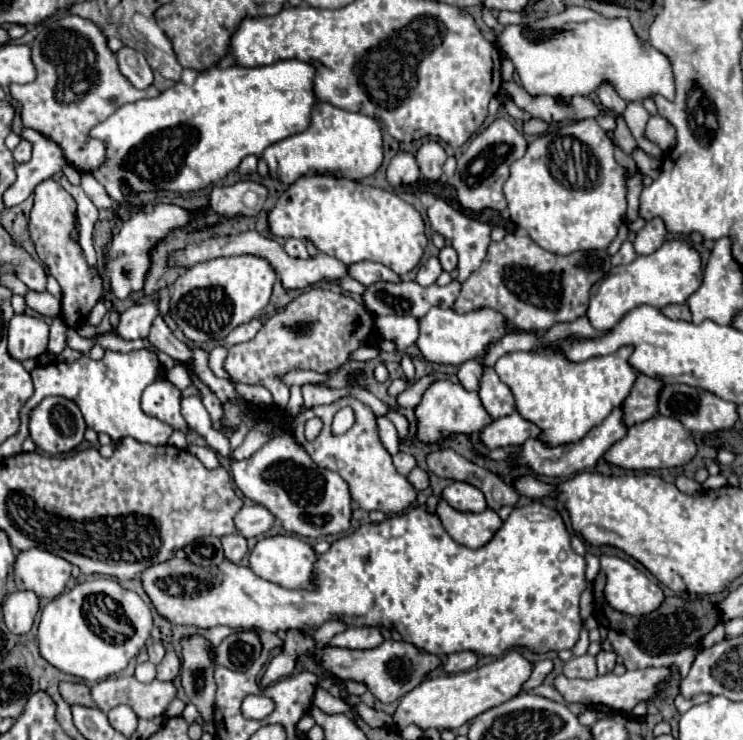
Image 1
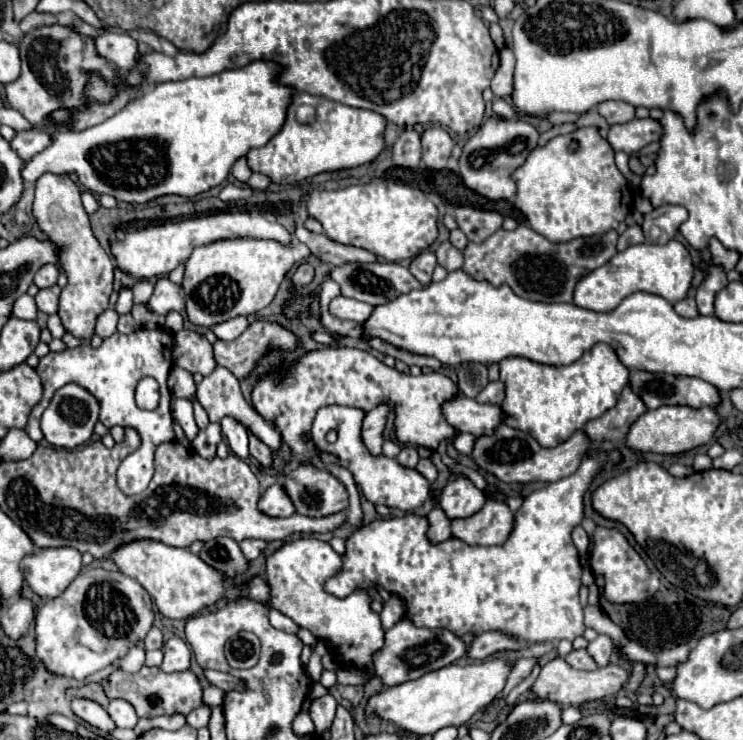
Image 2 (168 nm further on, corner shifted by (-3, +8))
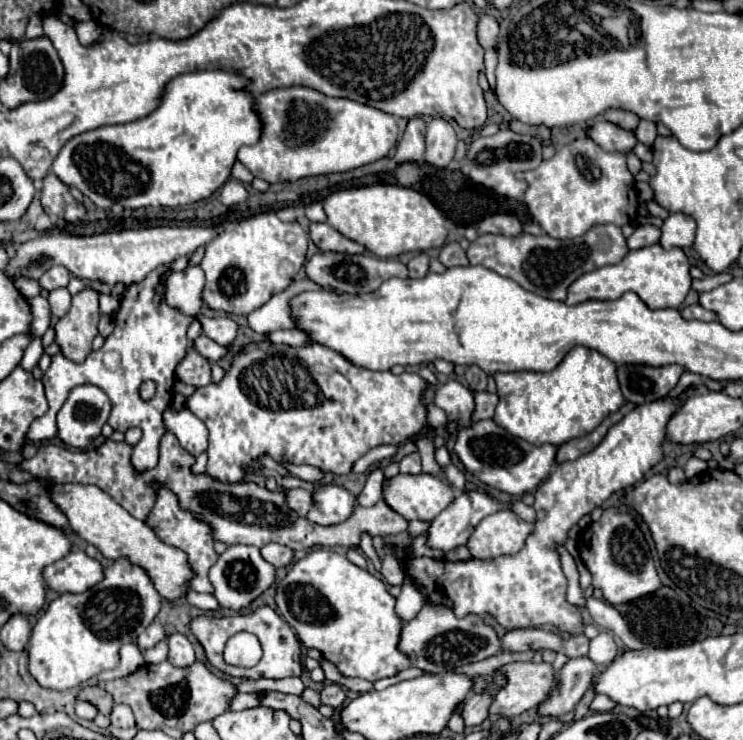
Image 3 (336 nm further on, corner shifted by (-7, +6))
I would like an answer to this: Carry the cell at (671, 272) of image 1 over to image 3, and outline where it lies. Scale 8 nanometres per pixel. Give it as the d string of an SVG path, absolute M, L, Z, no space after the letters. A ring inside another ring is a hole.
M659 244L645 246L639 250L631 250L619 264L601 266L593 272L583 274L569 286L567 304L581 304L585 300L613 300L621 298L625 292L635 292L649 308L679 308L685 296L691 290L689 276L689 260L681 248L665 250Z

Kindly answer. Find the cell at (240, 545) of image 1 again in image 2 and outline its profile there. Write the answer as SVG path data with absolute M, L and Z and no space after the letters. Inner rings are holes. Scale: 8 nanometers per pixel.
M243 540L243 542L239 542L239 546L247 560L257 560L261 556L261 552L267 548L267 542L265 540Z

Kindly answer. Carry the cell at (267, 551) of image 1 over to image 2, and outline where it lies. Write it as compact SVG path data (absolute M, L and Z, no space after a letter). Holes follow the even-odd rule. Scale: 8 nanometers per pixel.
M299 538L285 544L267 560L267 584L271 588L271 608L291 618L299 628L313 632L317 640L331 646L337 664L373 670L373 654L383 648L383 626L379 614L371 608L367 590L355 590L345 598L325 592L325 582L341 572L343 558L323 540Z

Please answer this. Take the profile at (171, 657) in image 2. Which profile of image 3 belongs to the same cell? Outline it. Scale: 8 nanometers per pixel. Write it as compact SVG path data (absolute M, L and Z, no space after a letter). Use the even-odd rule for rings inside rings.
M171 634L167 638L169 642L169 662L177 668L185 668L191 666L195 662L195 654L193 654L193 646L191 642L183 636L183 634Z

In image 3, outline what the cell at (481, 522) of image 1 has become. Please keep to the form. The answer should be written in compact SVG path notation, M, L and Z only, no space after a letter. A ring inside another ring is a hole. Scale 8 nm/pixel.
M499 510L483 518L469 536L467 548L473 558L495 558L501 554L517 554L533 524L521 520L511 510Z

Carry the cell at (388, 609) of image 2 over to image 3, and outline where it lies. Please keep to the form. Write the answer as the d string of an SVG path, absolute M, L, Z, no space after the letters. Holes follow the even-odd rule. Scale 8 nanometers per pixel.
M403 584L401 594L395 602L395 610L401 622L409 622L411 618L415 618L423 606L425 606L425 598L421 596L421 592L413 584Z

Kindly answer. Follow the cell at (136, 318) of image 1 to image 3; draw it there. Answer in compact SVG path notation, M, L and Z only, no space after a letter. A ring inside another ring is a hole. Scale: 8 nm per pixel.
M199 266L185 268L183 272L175 272L167 280L165 302L183 314L197 316L201 310L201 290L203 290L203 270Z

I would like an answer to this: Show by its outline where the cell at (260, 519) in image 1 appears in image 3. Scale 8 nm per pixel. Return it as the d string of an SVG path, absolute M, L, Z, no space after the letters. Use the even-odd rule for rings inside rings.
M293 488L293 490L287 490L285 492L285 504L297 512L299 516L305 516L313 504L311 500L311 492L305 490L305 488Z

